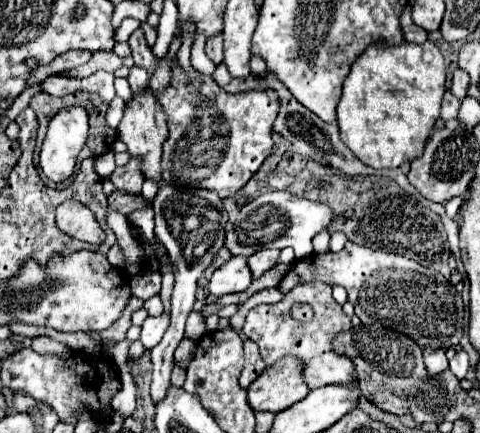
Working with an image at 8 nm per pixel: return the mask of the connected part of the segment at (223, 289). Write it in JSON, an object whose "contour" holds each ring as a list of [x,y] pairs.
{"contour":[[[232,257],[228,263],[224,263],[220,269],[214,271],[208,291],[216,297],[222,297],[226,293],[238,293],[246,291],[252,283],[252,273],[248,267],[246,257]]]}

